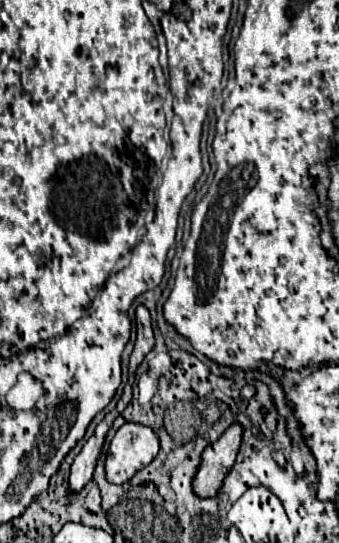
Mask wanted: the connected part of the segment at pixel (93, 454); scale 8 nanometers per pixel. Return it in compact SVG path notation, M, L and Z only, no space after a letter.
M123 394L119 406L105 414L105 418L97 424L93 436L85 442L85 446L81 448L81 452L75 456L75 460L71 464L71 474L69 474L69 492L71 494L79 494L83 490L83 486L91 480L93 470L95 470L95 462L97 462L97 456L99 456L99 450L103 446L103 440L105 440L105 436L107 436L113 420L123 410L123 404L129 402L127 398L129 398L129 394Z

